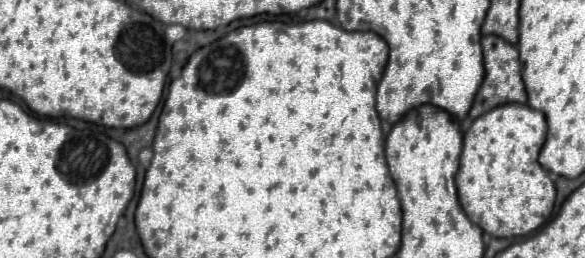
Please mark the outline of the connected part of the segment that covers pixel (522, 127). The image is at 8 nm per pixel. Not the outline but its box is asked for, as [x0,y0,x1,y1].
[455,104,555,238]

